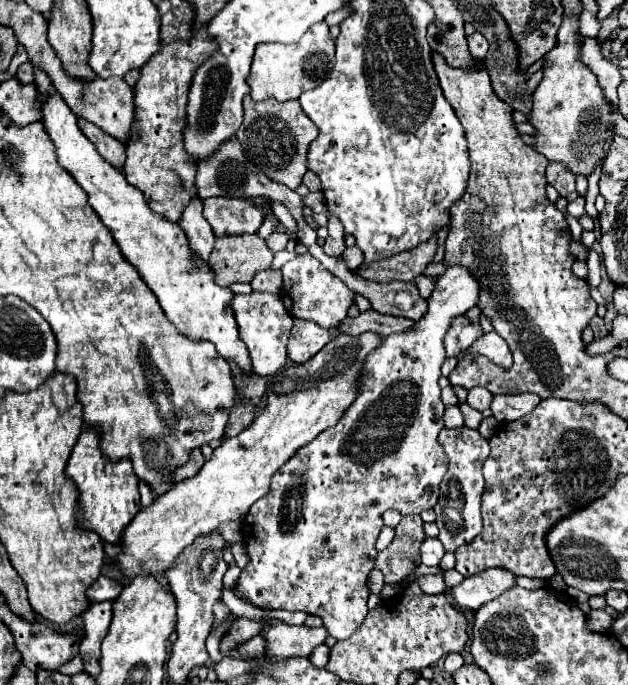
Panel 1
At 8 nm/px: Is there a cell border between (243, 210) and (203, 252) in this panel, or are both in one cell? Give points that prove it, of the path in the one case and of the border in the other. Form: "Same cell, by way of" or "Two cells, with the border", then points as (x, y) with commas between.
Two cells, with the border (203, 201), (204, 218), (207, 220), (207, 223), (210, 224), (212, 230), (214, 231), (214, 234), (217, 237)

